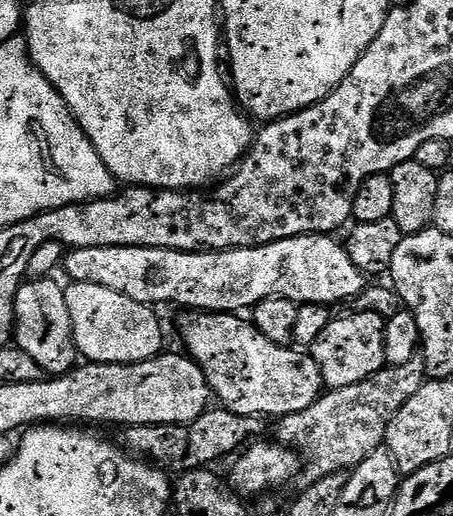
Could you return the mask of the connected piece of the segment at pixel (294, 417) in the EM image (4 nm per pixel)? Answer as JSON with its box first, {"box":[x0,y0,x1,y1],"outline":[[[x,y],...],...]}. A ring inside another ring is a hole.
{"box":[274,356,428,483],"outline":[[[416,356],[413,360],[409,360],[409,364],[386,365],[373,376],[361,380],[361,384],[349,384],[349,388],[327,390],[312,406],[305,408],[305,412],[297,412],[278,419],[276,426],[279,427],[276,428],[274,437],[282,445],[296,452],[307,450],[305,465],[301,470],[301,478],[304,483],[316,482],[330,474],[350,472],[360,466],[373,452],[380,450],[386,443],[387,429],[393,416],[397,416],[397,412],[401,412],[405,400],[410,400],[428,381],[427,369],[422,357]]]}

